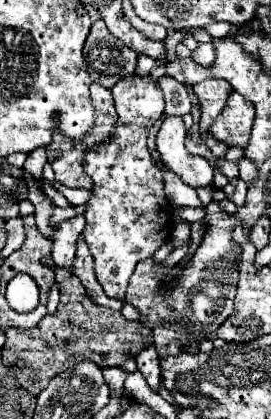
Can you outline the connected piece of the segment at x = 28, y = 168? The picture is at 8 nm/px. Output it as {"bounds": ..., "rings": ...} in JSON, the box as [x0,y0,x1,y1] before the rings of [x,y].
{"bounds":[24,148,46,188],"rings":[[[38,148],[36,152],[28,154],[28,160],[24,164],[24,172],[42,188],[42,168],[46,164],[46,150]]]}

